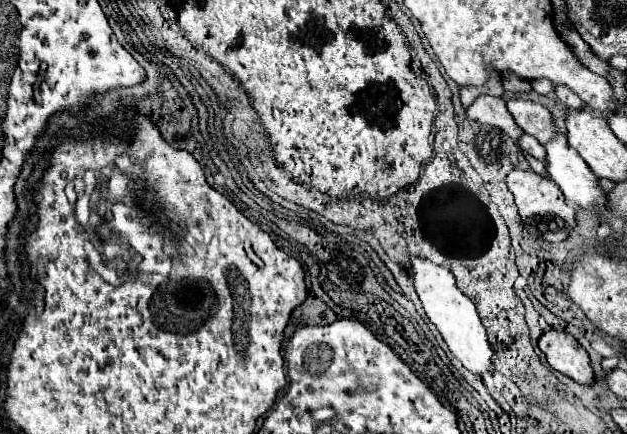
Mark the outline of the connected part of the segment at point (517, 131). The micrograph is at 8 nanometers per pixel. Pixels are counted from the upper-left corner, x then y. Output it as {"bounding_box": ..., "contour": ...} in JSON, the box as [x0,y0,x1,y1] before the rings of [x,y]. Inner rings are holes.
{"bounding_box":[466,95,524,145],"contour":[[[482,95],[480,99],[476,99],[476,103],[472,103],[472,107],[466,109],[466,113],[468,113],[470,119],[474,119],[478,123],[502,129],[504,133],[508,133],[516,141],[516,145],[518,145],[520,137],[524,135],[524,131],[516,125],[512,115],[508,113],[506,103],[504,103],[502,97]]]}

